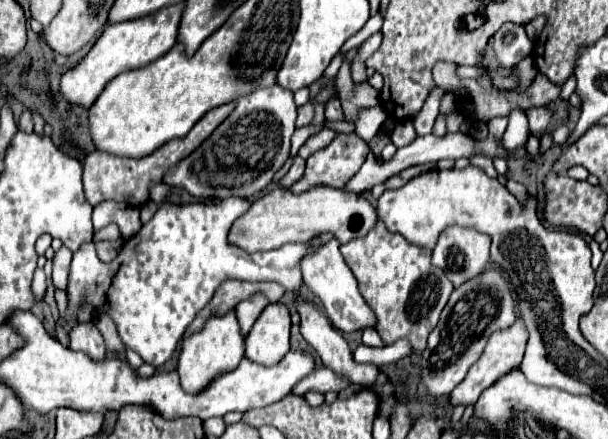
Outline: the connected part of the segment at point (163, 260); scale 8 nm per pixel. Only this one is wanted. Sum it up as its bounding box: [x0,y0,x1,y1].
[68,197,330,367]

